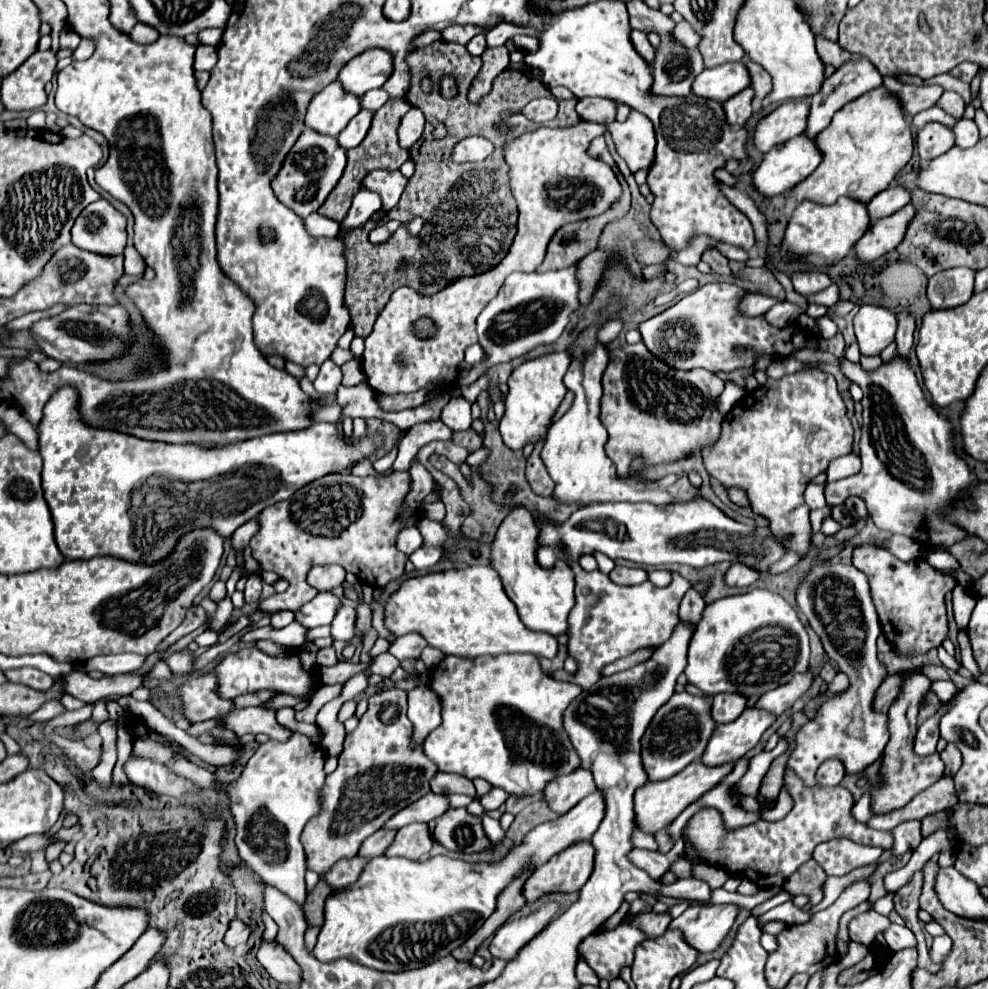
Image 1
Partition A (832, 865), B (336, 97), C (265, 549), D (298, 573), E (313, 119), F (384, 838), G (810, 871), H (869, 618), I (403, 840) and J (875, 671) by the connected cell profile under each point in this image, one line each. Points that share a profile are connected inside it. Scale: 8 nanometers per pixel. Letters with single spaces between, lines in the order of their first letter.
A
B E
C D
F
G
H J
I

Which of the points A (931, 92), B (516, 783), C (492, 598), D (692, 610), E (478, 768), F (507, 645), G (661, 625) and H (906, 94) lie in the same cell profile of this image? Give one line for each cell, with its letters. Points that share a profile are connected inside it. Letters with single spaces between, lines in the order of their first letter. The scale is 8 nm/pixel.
A H
B E
C F
D
G

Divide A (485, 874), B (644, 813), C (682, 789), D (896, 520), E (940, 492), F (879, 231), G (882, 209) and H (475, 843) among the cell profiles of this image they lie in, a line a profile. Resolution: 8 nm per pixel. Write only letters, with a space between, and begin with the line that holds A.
A
B C
D E
F
G
H

